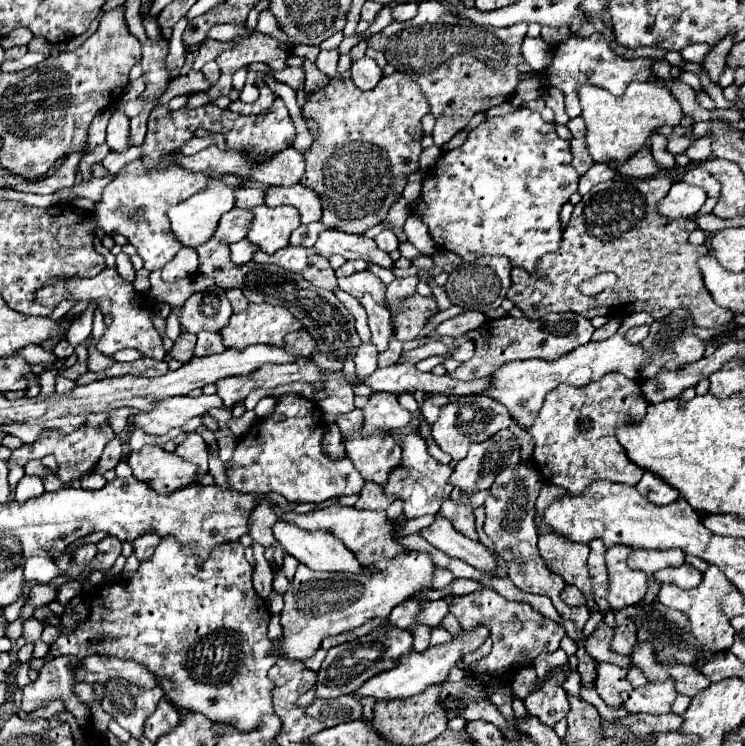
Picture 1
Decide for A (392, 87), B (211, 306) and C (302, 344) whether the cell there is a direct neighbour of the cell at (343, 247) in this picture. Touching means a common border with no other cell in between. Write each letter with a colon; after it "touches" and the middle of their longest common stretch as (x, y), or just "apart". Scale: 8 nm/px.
A: touches (346, 232)
B: apart
C: apart

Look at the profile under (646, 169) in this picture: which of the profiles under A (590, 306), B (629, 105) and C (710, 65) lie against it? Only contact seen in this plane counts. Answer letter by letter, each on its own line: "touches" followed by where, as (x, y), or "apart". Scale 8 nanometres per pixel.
A: touches (638, 177)
B: touches (631, 157)
C: apart

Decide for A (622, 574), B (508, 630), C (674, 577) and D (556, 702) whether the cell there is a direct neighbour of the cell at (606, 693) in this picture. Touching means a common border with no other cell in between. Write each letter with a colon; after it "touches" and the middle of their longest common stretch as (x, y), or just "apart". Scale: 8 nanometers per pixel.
A: apart
B: apart
C: apart
D: apart

